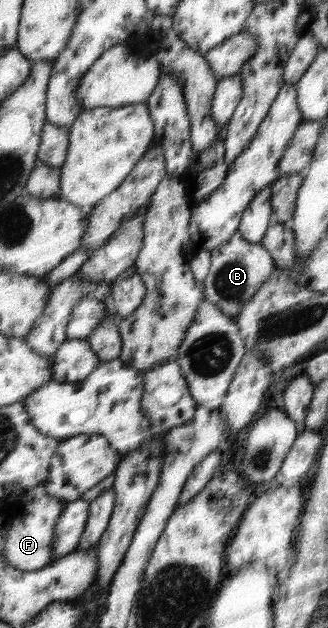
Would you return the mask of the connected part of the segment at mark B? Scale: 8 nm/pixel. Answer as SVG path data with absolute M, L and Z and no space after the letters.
M240 231L230 238L230 241L211 251L211 265L209 274L203 282L203 297L213 303L224 315L236 318L247 302L250 301L260 286L275 273L275 261L271 252L261 243L252 243L244 239Z

